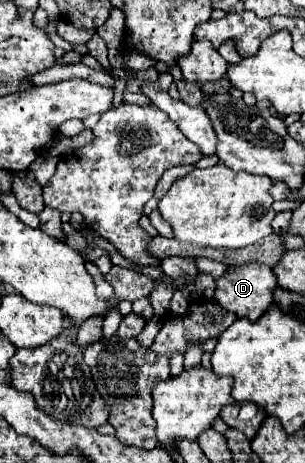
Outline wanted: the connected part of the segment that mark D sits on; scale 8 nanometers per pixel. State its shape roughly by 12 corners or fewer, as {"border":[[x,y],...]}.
{"border":[[268,265],[228,267],[214,299],[256,321],[272,305],[276,277]]}

